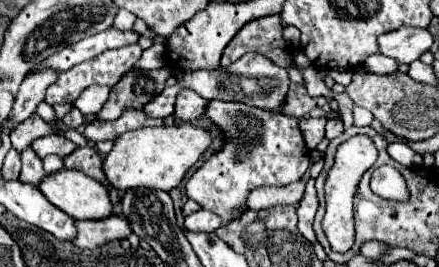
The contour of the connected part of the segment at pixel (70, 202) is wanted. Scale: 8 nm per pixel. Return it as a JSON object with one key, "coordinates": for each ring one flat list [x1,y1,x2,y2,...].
{"coordinates":[[61,168,61,170,53,172,53,174,47,174,47,176,39,182,37,188,43,192,43,196,45,196,51,204,59,206,65,214,69,214,69,216,75,218,75,220,101,220,101,218,107,218,107,216,113,214,113,204,111,204,111,200,109,200,107,188,105,188,103,184,91,180,89,176,85,176,85,174,79,172,79,170]]}

